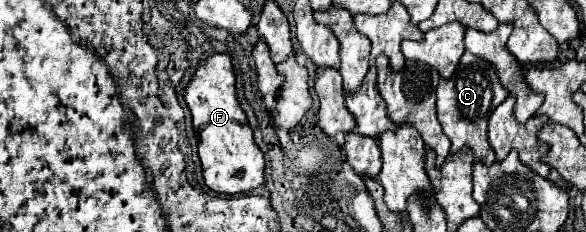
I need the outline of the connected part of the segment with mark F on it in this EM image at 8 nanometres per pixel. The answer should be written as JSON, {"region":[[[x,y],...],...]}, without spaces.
{"region":[[[213,54],[203,60],[185,90],[185,102],[199,134],[199,158],[205,184],[219,194],[241,194],[263,184],[265,158],[253,140],[253,128],[237,100],[235,70],[229,54]]]}

